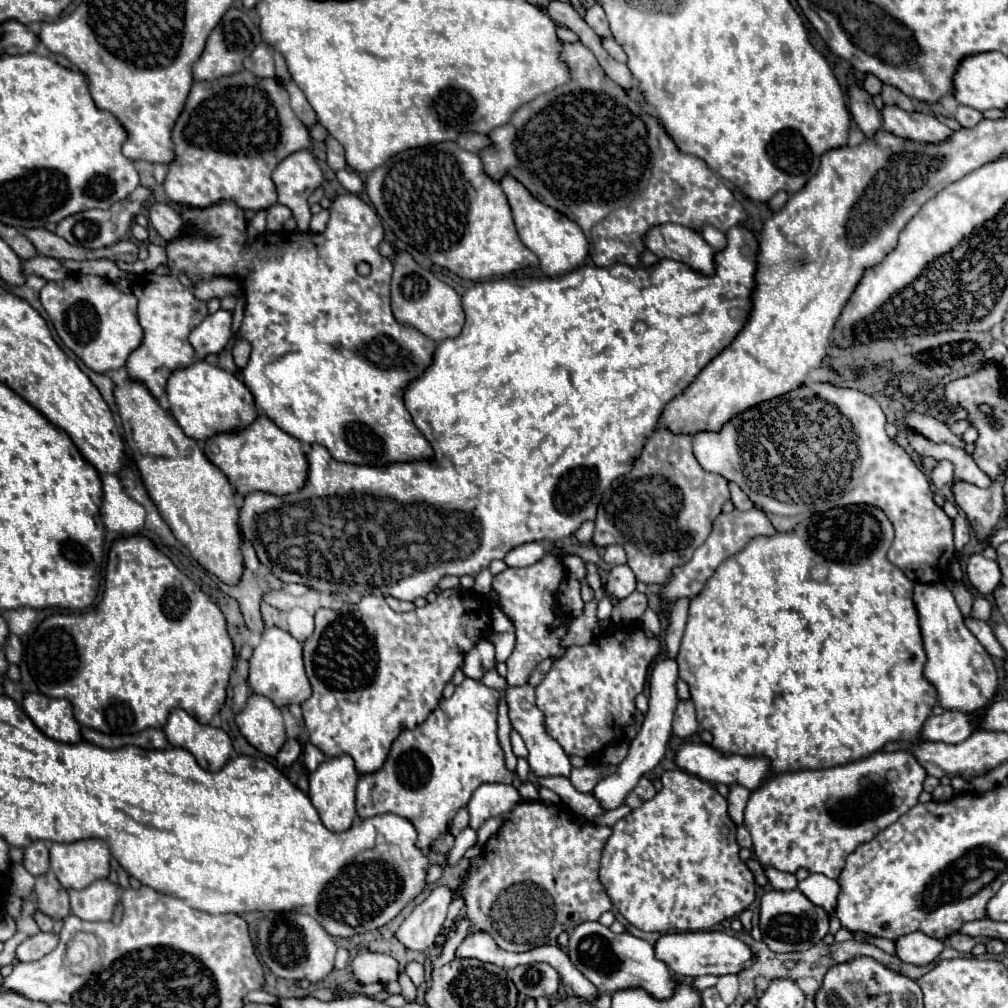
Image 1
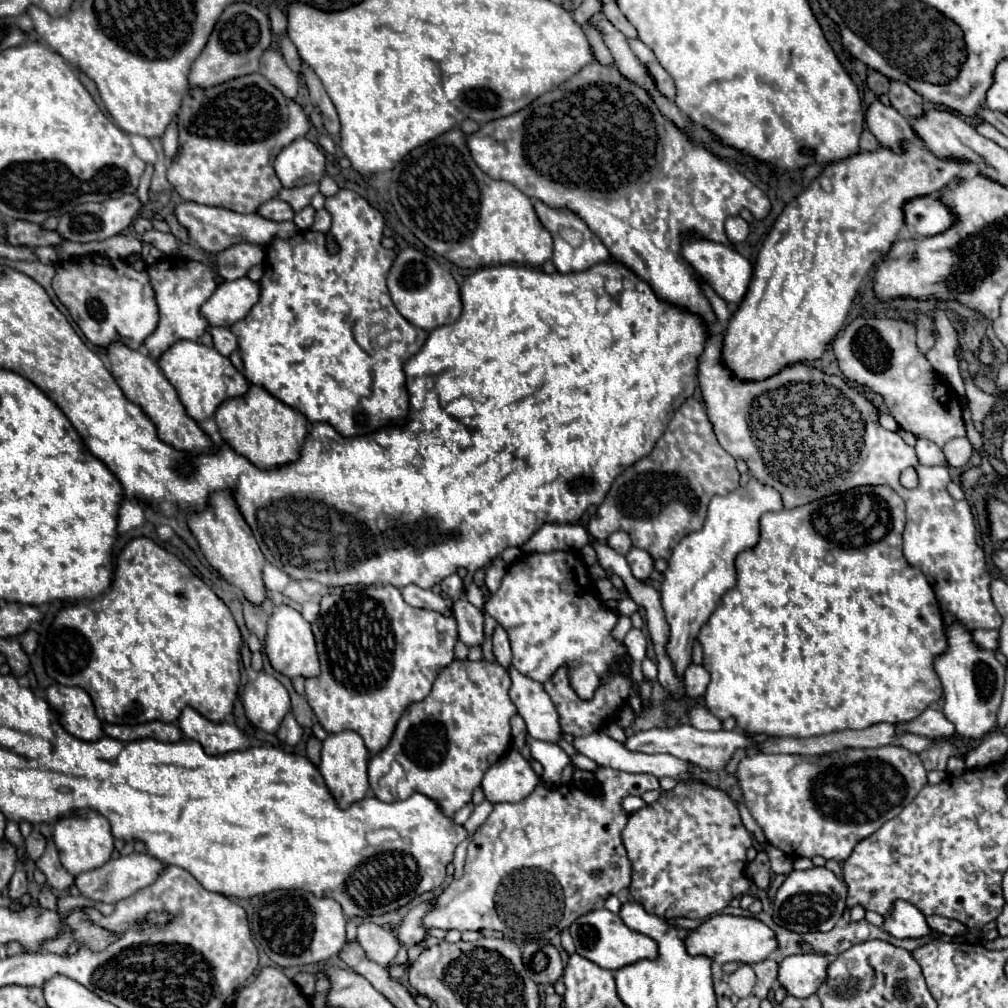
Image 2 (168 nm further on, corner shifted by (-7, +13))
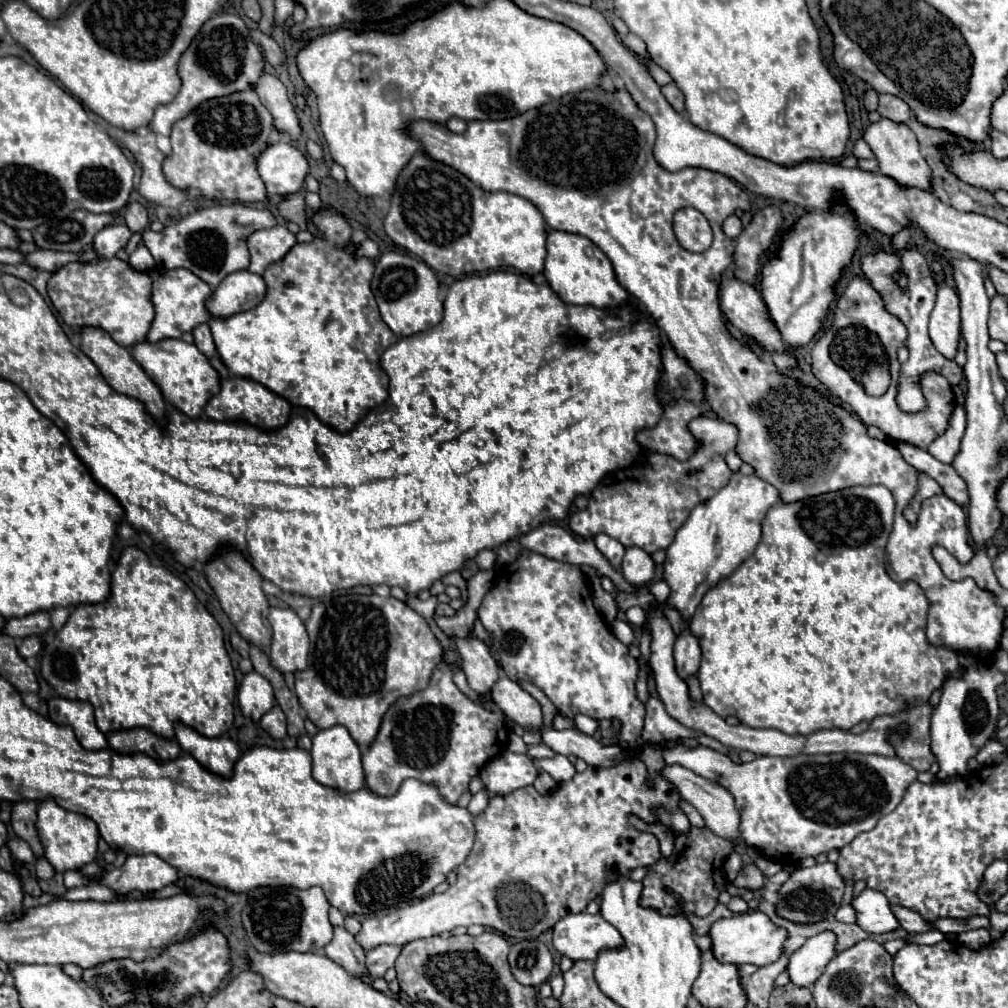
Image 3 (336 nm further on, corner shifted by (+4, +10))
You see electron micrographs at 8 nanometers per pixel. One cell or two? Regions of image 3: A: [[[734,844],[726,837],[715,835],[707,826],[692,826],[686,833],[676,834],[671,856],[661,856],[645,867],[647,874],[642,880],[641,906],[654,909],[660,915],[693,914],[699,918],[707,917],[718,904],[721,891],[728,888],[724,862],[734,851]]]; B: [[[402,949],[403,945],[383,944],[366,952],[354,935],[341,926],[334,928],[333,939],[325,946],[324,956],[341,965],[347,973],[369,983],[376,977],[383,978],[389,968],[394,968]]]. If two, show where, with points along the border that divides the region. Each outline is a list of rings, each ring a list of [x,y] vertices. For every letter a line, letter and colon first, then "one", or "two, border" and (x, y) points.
A: one
B: two, border (366, 952), (366, 975), (360, 977)

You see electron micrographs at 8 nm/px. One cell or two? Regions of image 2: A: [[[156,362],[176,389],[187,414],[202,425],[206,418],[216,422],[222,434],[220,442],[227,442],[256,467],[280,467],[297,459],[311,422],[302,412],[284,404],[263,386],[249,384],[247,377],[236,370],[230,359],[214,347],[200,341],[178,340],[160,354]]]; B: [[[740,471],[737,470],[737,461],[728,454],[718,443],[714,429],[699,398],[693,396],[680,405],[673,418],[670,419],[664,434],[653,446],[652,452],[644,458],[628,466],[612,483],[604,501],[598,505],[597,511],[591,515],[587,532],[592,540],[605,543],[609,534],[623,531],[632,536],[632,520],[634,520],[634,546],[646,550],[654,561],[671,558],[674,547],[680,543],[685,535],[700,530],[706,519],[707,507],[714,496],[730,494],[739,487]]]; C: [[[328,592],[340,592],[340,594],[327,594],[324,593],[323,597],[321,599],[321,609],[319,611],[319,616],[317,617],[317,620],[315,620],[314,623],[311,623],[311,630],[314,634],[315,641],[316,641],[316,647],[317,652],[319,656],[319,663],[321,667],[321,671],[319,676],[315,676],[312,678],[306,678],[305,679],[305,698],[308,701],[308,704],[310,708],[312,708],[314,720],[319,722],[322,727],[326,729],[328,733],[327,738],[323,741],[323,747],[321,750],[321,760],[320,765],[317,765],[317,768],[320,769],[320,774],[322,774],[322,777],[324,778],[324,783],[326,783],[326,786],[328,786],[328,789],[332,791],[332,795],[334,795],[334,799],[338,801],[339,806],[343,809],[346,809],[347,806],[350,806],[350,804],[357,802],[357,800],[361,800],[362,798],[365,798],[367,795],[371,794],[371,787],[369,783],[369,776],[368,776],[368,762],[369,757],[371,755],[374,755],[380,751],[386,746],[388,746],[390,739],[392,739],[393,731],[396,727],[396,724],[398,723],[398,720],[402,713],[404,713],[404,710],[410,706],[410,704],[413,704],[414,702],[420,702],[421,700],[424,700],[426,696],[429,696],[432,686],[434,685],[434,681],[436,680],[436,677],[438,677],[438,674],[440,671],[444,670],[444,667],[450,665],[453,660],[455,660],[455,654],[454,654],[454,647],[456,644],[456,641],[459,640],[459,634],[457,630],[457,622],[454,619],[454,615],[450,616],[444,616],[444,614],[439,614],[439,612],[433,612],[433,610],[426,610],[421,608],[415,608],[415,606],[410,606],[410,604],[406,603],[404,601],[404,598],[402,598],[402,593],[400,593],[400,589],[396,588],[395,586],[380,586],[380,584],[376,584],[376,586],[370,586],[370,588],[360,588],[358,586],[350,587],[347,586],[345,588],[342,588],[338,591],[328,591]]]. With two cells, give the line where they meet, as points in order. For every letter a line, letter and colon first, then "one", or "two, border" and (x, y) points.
A: two, border (249, 384), (243, 394), (225, 398), (215, 409), (213, 419)
B: one
C: two, border (329, 733), (342, 729), (354, 730), (363, 740), (370, 755)

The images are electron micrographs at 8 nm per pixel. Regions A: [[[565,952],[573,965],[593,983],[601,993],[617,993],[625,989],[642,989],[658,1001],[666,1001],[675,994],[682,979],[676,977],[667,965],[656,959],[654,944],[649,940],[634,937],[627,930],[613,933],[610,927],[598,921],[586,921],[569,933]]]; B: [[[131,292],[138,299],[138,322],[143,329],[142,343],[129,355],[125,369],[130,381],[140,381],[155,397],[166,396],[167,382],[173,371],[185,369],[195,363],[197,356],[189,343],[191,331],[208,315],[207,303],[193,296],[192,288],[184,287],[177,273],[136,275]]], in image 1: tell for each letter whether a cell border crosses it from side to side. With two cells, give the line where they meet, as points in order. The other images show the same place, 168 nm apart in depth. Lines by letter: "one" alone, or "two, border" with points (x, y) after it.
A: one
B: one

